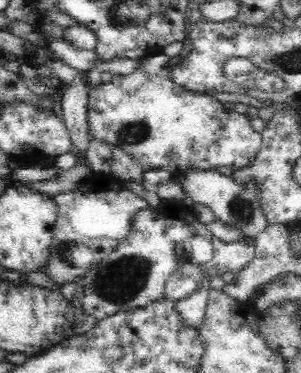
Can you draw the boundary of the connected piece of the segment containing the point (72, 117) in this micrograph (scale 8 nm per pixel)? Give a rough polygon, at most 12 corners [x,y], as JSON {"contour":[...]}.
{"contour":[[96,68],[79,72],[61,96],[73,152],[85,156],[89,91]]}

